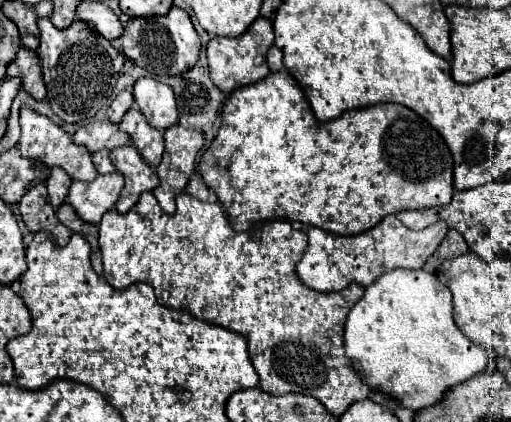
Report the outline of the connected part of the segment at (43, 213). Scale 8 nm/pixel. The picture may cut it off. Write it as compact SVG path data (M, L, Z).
M44 182L32 186L20 200L20 214L22 220L26 224L26 228L30 232L38 232L38 230L48 230L54 234L56 242L60 246L66 246L70 240L70 230L56 218L56 212L52 208L52 204L48 202L48 194L46 194L46 186Z

